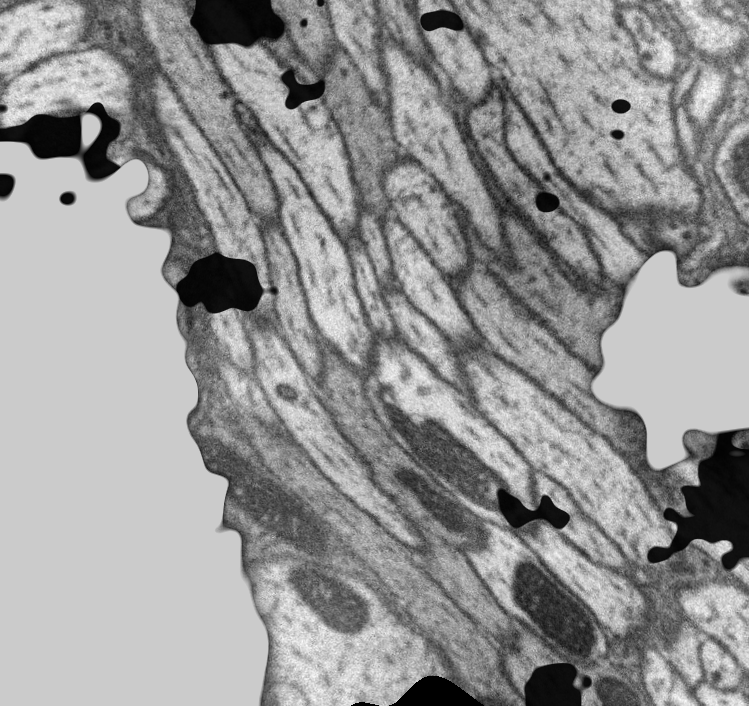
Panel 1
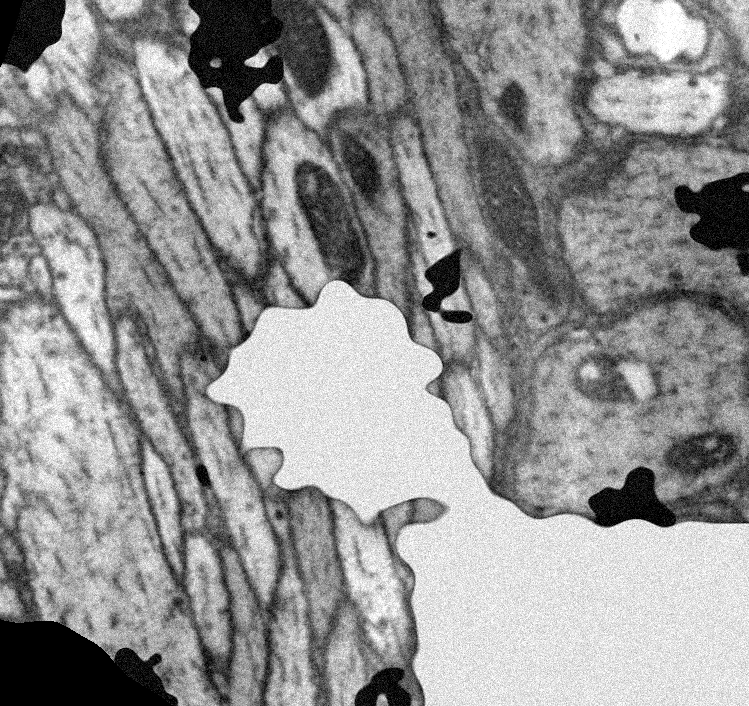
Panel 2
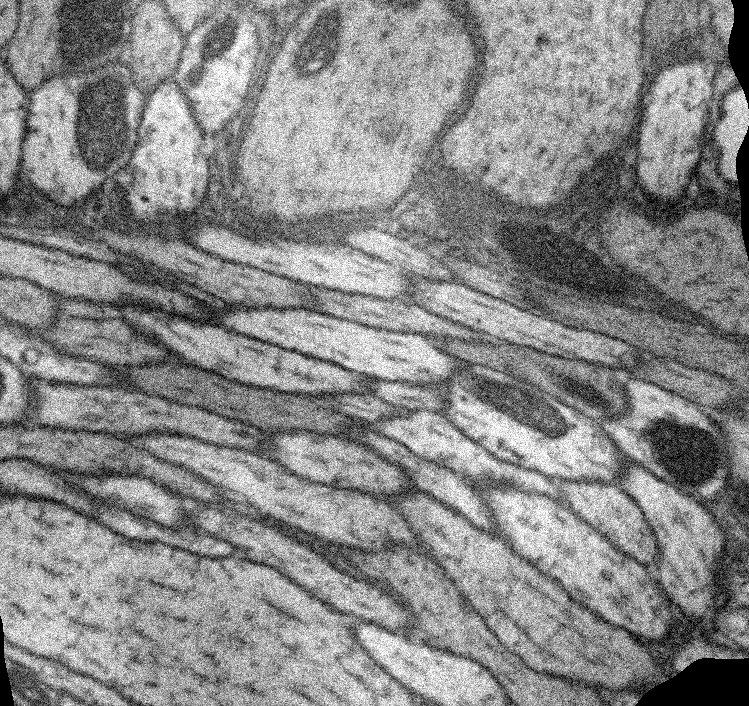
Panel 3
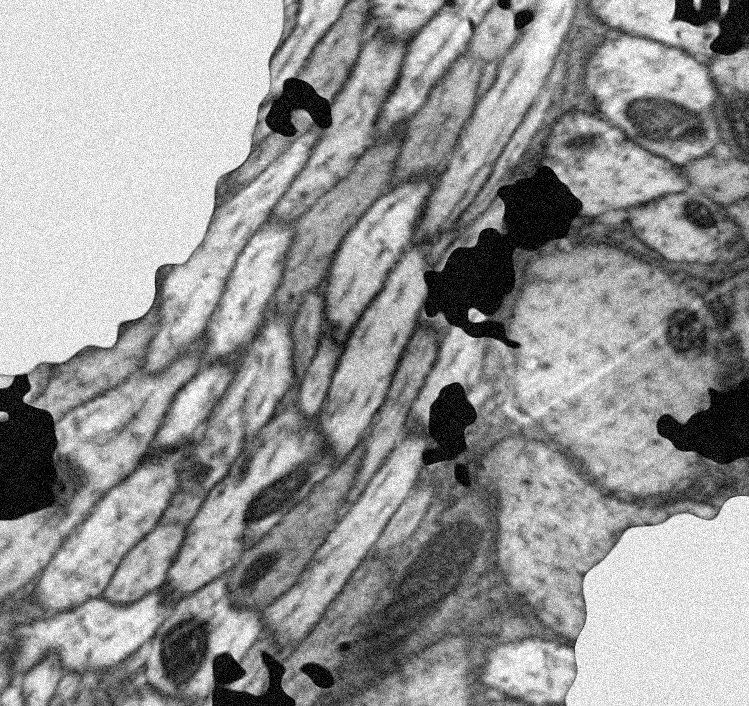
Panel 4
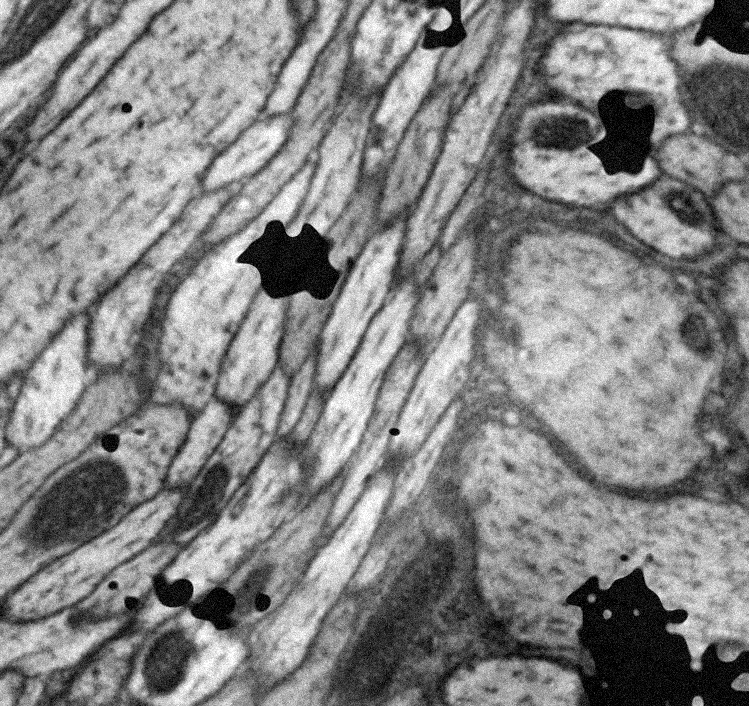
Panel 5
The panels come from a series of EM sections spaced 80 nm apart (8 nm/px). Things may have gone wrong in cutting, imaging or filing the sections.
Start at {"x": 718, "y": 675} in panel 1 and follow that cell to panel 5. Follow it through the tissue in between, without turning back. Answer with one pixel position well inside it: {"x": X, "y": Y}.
{"x": 3, "y": 695}

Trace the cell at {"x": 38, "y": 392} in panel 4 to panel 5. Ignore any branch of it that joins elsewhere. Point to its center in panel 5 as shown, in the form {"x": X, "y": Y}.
{"x": 52, "y": 392}

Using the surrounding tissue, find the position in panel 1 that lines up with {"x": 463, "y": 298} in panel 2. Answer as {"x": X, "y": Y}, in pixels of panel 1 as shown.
{"x": 295, "y": 431}

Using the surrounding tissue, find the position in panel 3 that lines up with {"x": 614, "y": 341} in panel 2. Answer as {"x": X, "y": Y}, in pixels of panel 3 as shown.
{"x": 422, "y": 118}

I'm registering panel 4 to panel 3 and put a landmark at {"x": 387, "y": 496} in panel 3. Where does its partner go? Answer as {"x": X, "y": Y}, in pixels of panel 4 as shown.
{"x": 218, "y": 296}

